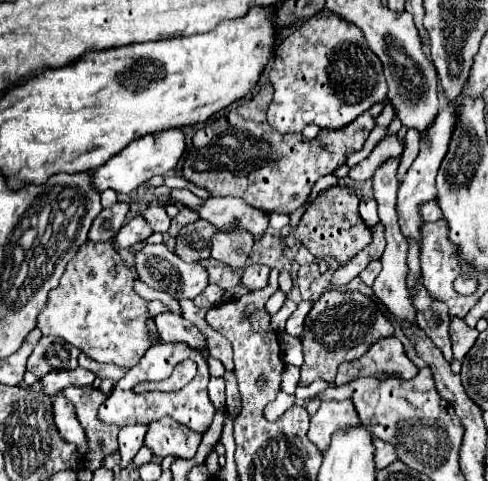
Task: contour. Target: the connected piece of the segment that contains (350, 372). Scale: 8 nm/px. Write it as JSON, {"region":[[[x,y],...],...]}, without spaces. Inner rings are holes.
{"region":[[[388,336],[386,340],[378,340],[366,356],[360,356],[358,360],[352,360],[350,364],[340,364],[336,374],[336,384],[348,384],[350,380],[356,380],[360,376],[374,376],[374,378],[386,378],[386,376],[400,376],[400,378],[414,378],[418,368],[408,360],[402,342],[396,336]]]}

